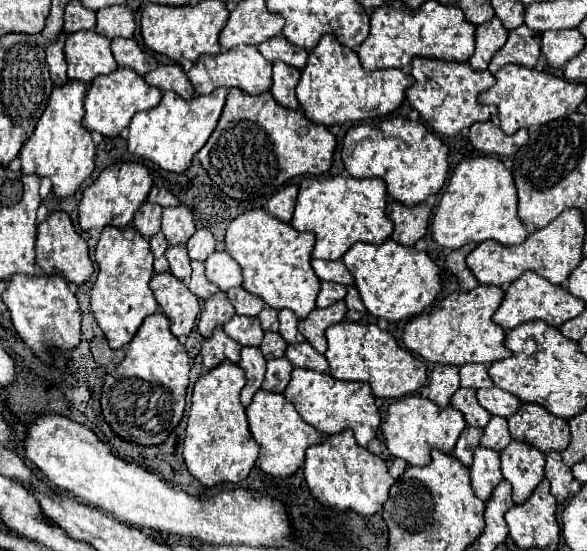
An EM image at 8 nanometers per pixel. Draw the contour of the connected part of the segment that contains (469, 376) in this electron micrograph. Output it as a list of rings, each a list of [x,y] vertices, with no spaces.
[[[468,363],[460,367],[460,385],[470,387],[470,389],[482,389],[482,387],[492,387],[492,379],[488,375],[486,365],[476,365]]]

